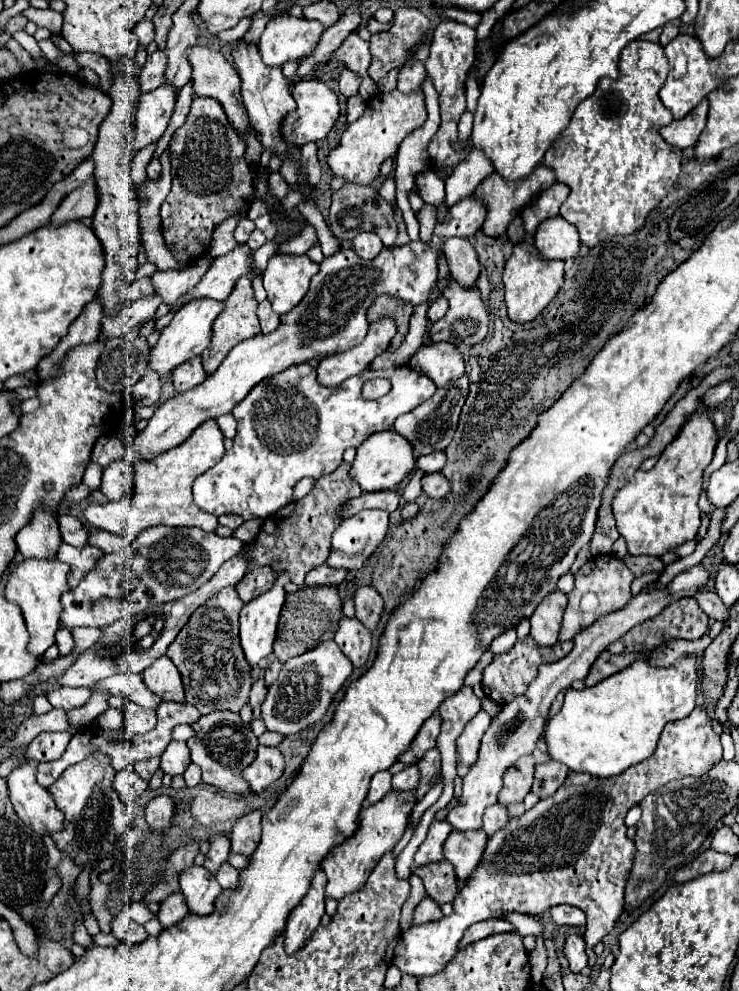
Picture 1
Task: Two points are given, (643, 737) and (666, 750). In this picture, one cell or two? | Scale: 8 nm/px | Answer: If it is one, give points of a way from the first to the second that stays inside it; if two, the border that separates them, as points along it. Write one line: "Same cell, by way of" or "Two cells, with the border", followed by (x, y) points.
Two cells, with the border (607, 778), (619, 776), (619, 774), (628, 770), (631, 766), (650, 758), (656, 750), (664, 727), (669, 722), (686, 718), (696, 706)

